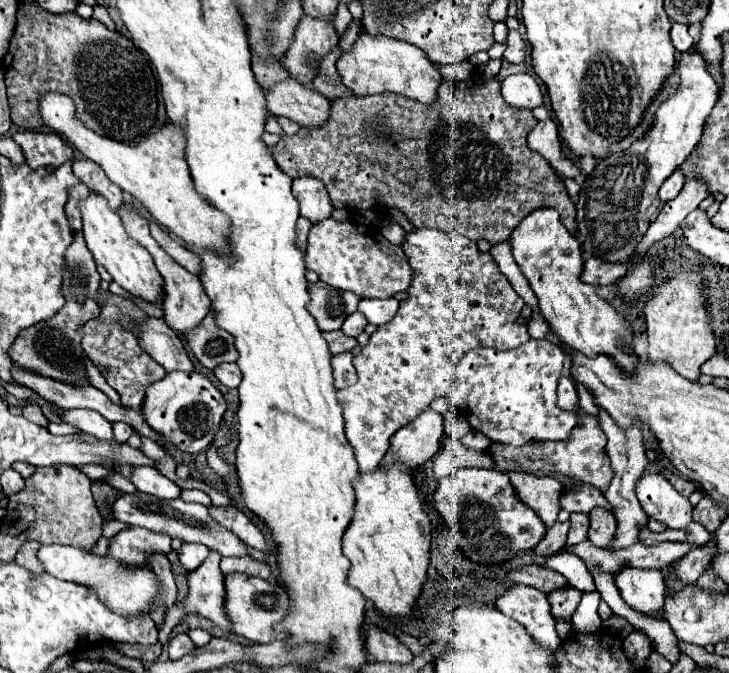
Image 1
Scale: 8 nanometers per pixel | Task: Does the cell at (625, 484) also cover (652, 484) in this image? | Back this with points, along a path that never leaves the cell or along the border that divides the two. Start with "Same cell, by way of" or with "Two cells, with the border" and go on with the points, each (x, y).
Two cells, with the border (644, 474), (640, 478), (640, 480), (638, 480), (636, 496), (639, 500), (639, 503), (641, 504), (641, 507), (645, 510), (648, 519)

